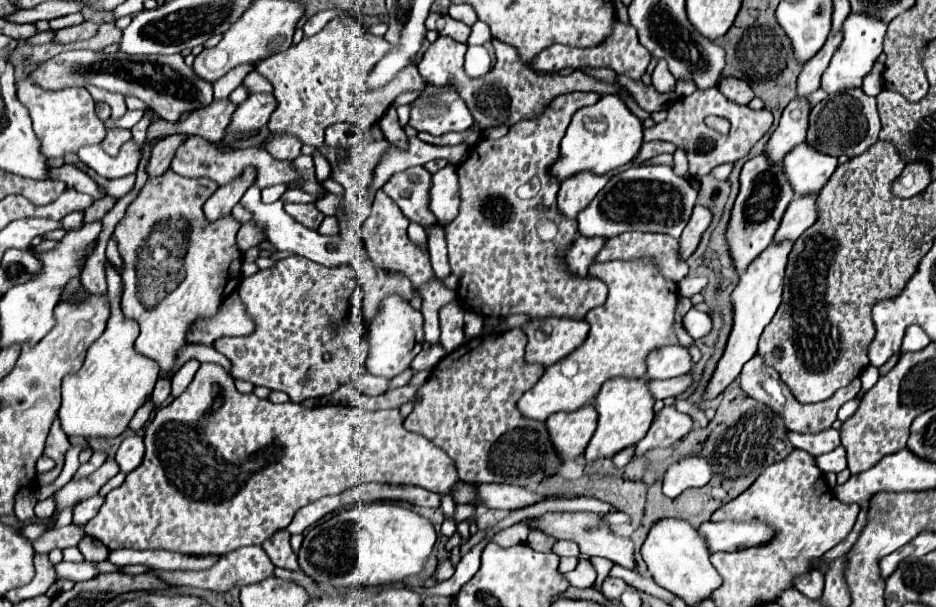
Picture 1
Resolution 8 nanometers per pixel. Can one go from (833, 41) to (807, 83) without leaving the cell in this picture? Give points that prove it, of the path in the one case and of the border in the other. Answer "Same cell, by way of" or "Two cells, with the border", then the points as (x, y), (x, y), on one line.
Same cell, by way of (823, 63)

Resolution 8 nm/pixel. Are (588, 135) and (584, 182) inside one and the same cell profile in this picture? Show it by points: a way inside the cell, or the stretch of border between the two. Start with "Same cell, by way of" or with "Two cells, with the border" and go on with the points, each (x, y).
Two cells, with the border (560, 184), (585, 171), (595, 175), (606, 175), (615, 169), (623, 169)

